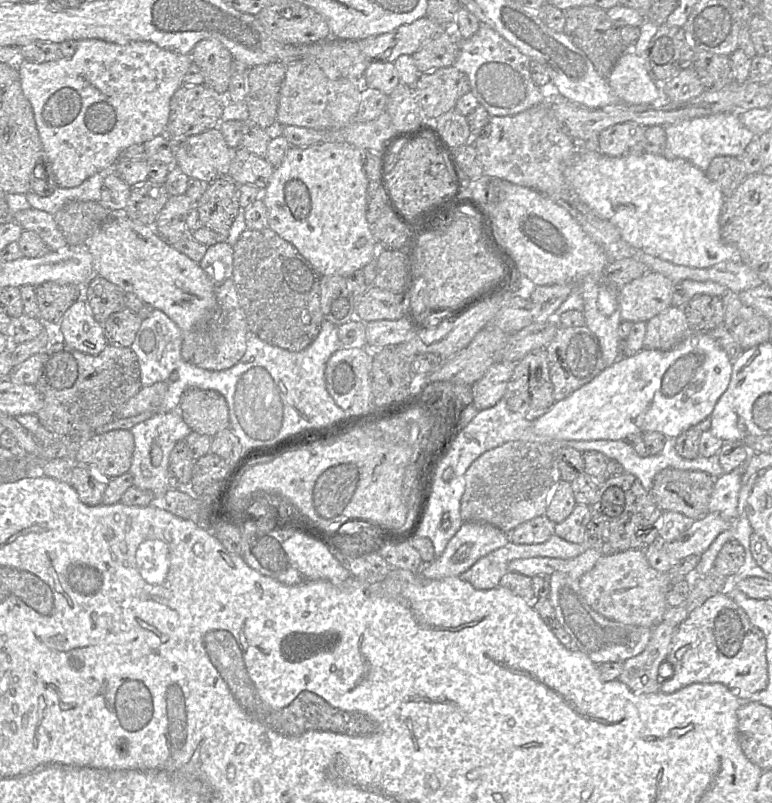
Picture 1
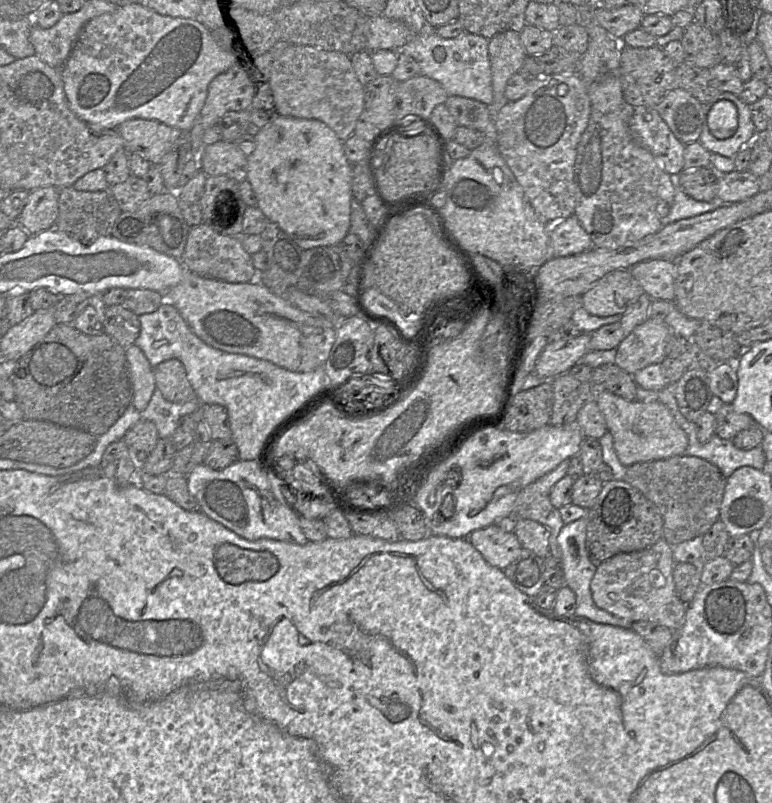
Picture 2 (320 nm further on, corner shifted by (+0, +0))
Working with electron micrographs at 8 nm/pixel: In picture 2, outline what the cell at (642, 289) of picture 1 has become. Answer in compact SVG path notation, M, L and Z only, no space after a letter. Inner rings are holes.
M629 269L612 271L589 287L581 296L581 306L591 315L622 315L644 293Z

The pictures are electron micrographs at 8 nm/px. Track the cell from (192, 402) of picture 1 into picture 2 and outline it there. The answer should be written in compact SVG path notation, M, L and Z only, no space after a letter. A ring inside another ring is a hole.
M166 360L154 367L153 371L156 388L167 401L185 403L197 399L185 367L179 360Z

